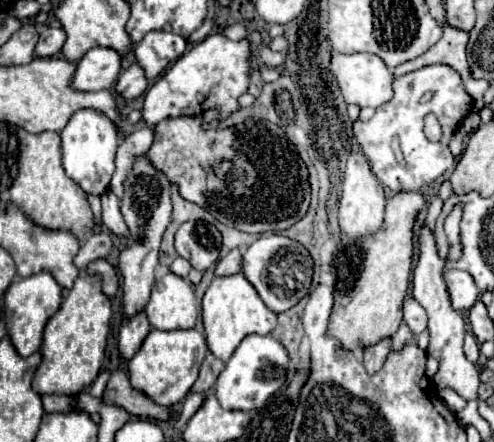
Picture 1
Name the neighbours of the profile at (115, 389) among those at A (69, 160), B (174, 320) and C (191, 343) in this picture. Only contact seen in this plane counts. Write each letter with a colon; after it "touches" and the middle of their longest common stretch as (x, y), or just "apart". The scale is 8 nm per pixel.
A: apart
B: apart
C: touches (145, 393)

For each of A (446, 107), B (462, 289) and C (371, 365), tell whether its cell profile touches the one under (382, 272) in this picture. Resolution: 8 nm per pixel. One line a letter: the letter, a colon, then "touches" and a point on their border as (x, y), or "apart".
A: touches (406, 190)
B: apart
C: touches (375, 343)

